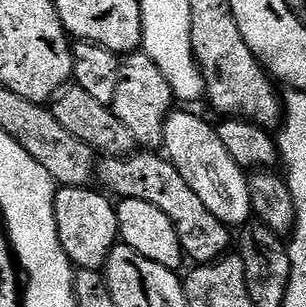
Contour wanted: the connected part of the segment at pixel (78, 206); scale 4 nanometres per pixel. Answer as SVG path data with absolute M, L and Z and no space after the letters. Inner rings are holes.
M88 185L60 187L54 197L54 217L58 225L58 241L62 241L62 249L73 268L100 271L107 264L113 247L117 246L120 226L117 204L103 190L91 191L90 188Z

